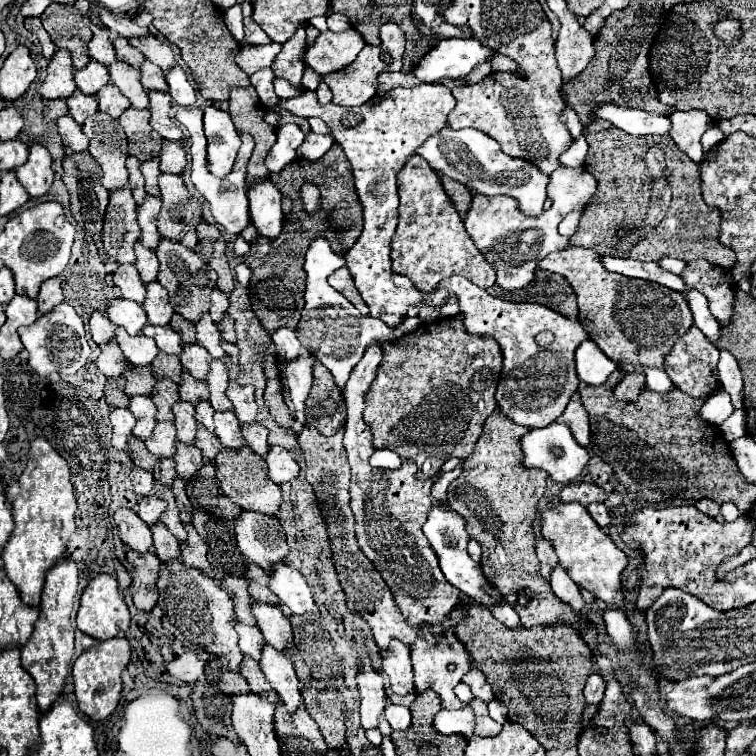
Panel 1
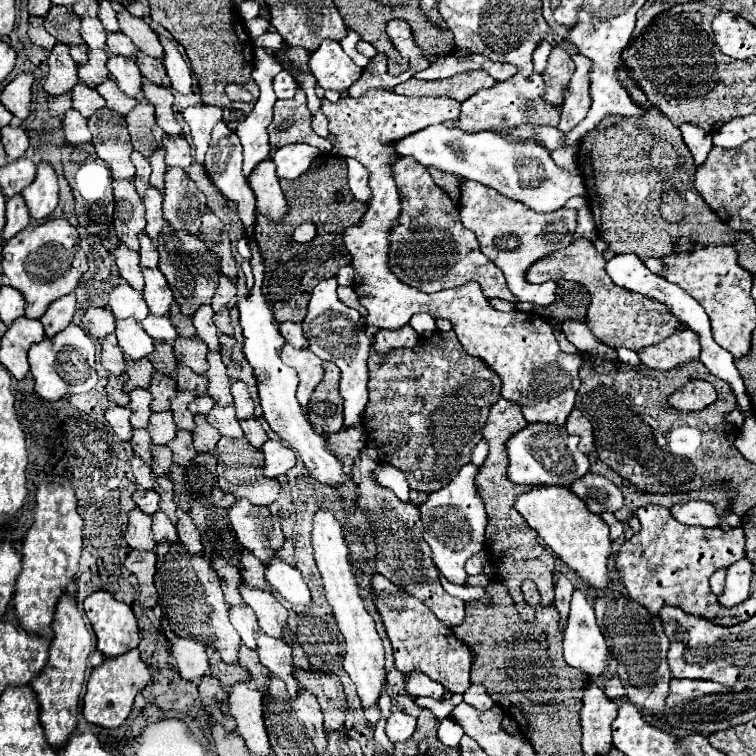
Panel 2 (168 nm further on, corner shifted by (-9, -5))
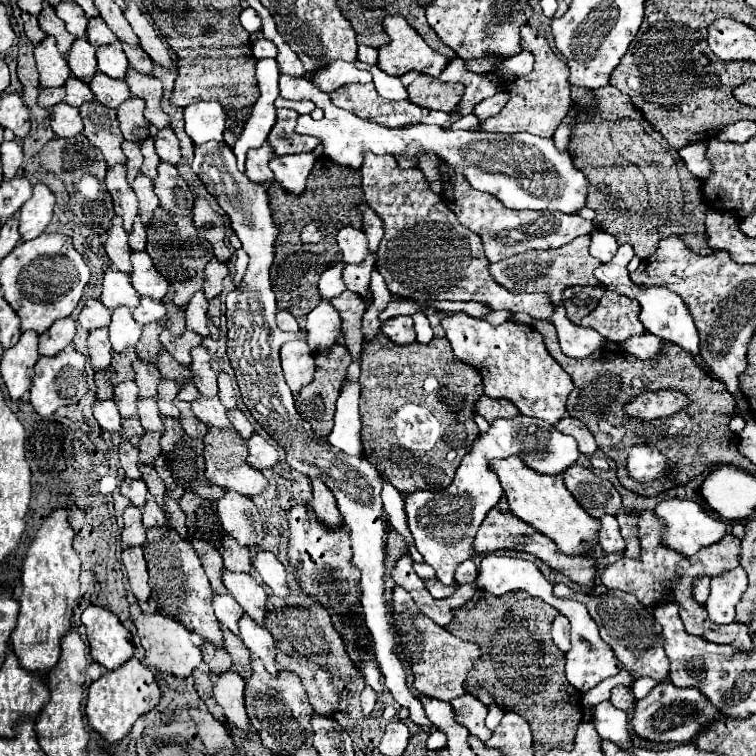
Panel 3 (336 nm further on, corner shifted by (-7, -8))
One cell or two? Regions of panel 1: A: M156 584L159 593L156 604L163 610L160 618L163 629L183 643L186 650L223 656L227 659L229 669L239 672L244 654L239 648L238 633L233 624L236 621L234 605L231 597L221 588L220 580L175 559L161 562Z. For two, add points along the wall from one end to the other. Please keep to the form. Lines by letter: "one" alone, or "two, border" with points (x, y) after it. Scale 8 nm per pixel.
A: one

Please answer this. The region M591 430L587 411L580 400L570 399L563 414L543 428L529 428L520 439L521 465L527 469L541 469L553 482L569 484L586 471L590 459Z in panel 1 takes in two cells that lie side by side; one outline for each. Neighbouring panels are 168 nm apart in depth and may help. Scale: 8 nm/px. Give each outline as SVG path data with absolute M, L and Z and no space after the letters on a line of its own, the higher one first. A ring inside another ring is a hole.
M570 399L563 414L556 419L556 422L567 425L575 441L583 448L589 448L591 438L589 417L580 400Z
M553 422L543 428L529 428L520 439L522 451L521 465L527 469L541 469L553 482L569 484L579 479L586 471L590 459L589 448L583 448L575 439L567 425Z

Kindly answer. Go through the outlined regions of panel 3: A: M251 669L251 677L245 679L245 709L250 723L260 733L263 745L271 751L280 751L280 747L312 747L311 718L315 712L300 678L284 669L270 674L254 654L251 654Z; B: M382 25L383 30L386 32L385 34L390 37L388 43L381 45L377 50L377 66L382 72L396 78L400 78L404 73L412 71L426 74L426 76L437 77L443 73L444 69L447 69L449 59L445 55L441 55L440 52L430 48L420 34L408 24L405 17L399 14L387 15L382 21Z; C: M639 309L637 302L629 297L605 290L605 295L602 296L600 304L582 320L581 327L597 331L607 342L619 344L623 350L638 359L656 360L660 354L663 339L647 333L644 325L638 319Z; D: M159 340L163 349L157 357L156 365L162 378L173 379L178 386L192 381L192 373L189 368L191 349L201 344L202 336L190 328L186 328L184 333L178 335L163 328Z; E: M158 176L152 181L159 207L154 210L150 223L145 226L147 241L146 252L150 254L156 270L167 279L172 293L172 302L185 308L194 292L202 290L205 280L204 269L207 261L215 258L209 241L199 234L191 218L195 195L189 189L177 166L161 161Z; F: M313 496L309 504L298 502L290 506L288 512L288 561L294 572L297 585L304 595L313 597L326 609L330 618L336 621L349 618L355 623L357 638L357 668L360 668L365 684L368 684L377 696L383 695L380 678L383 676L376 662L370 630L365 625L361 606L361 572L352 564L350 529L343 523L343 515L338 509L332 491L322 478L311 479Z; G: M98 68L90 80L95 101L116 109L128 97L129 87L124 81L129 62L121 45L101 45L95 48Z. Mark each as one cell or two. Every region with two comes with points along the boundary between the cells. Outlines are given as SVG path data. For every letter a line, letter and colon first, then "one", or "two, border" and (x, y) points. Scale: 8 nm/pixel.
A: one
B: one
C: two, border (646, 333), (629, 336), (619, 344)
D: two, border (163, 349), (165, 348), (179, 362), (188, 366)
E: two, border (159, 207), (169, 212), (190, 216)
F: two, border (309, 504), (314, 514), (326, 525), (335, 527), (342, 523)
G: two, border (97, 70), (101, 70), (108, 76), (123, 80)

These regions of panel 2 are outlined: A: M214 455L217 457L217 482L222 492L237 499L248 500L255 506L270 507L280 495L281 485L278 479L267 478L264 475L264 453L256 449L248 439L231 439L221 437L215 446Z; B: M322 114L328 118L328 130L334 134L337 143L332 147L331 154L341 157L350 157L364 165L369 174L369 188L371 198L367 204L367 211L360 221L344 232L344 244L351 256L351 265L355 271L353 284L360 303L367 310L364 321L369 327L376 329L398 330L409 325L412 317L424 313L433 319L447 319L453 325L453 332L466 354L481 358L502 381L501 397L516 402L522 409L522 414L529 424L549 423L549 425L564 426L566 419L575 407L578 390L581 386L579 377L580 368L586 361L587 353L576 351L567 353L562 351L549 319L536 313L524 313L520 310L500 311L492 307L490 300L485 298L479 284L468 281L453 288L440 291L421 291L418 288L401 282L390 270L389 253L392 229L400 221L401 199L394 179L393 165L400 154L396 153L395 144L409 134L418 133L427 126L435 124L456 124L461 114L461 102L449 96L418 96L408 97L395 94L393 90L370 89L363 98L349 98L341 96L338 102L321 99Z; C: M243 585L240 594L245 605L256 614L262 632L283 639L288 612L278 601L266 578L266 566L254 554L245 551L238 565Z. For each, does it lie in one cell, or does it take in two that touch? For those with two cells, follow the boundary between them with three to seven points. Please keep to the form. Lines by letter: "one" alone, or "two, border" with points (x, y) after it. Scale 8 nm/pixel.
A: one
B: one
C: two, border (243, 585), (249, 585), (270, 592)

